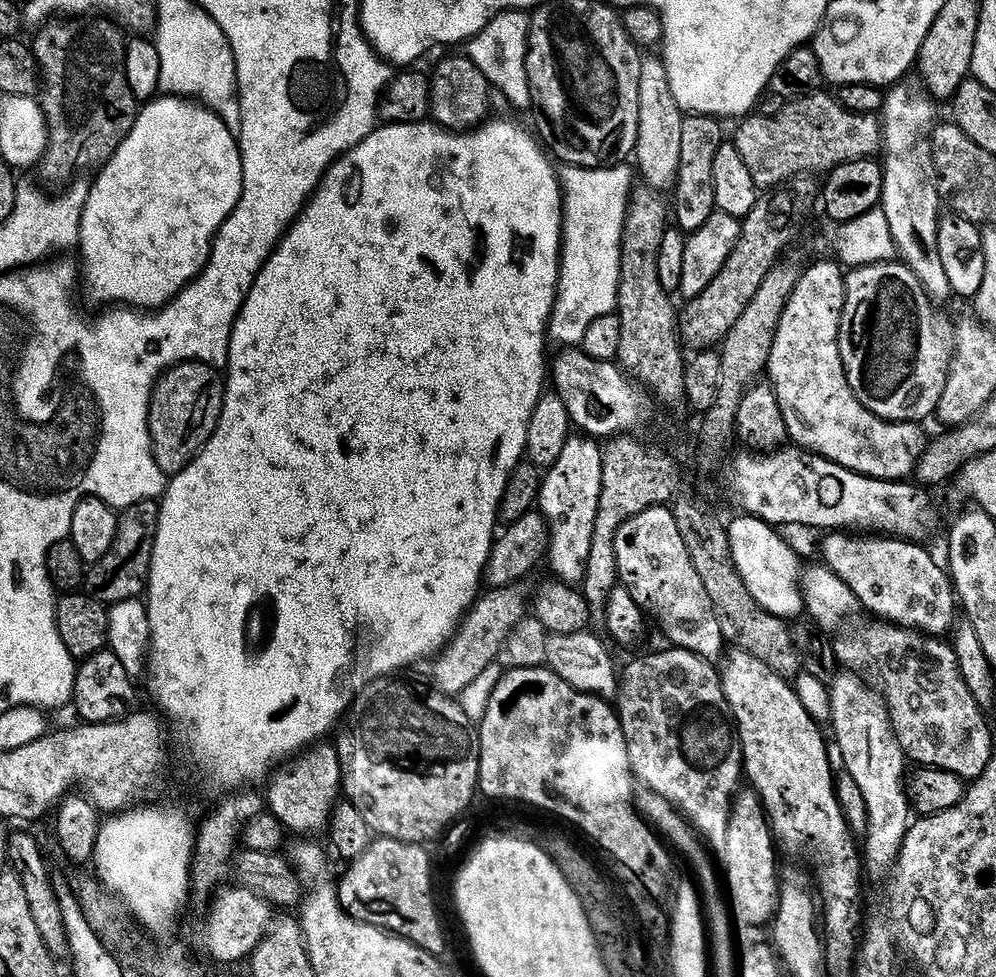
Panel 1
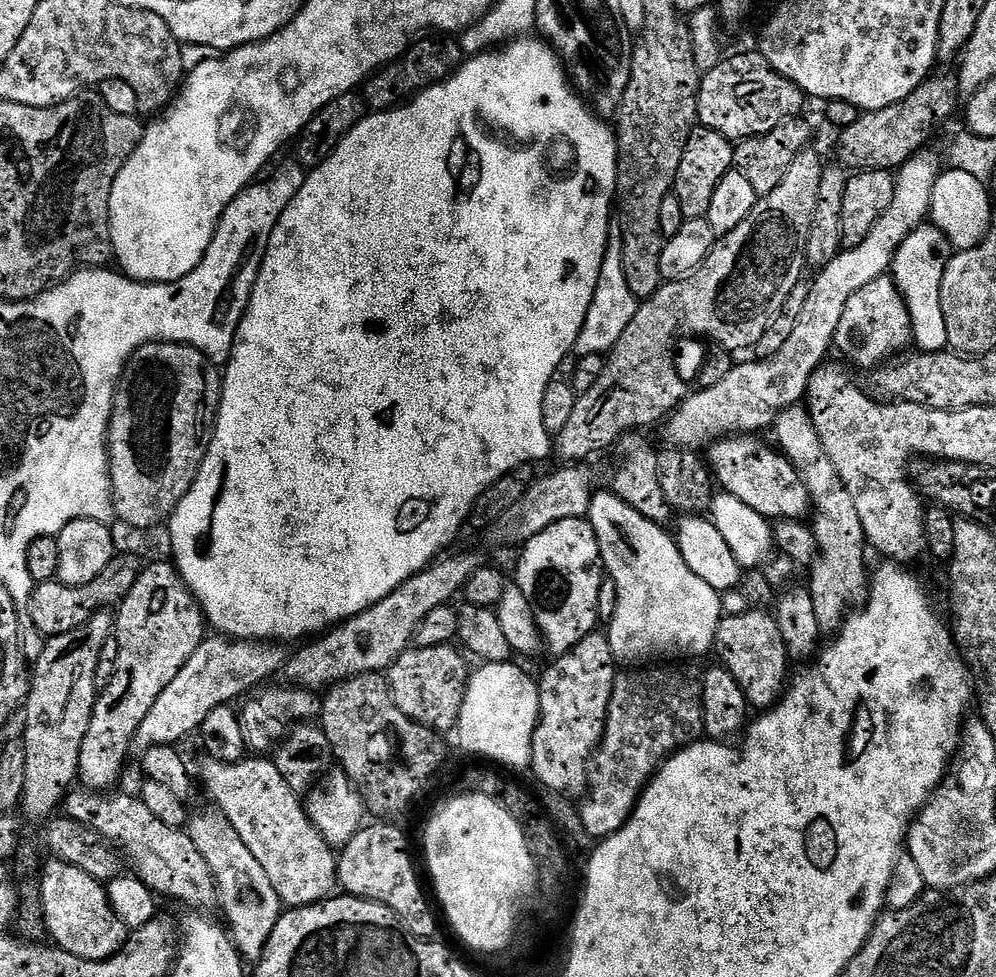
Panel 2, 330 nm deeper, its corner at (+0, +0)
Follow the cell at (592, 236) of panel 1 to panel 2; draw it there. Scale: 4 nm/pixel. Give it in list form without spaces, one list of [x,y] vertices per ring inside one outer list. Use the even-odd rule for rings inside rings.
[[[612,226],[608,230],[608,249],[604,251],[602,274],[598,278],[598,286],[594,290],[594,302],[590,302],[590,310],[586,314],[586,322],[578,334],[578,342],[574,349],[577,357],[590,354],[608,354],[612,347],[622,338],[622,330],[630,326],[638,307],[636,295],[626,282],[624,269],[624,233],[619,227]]]

